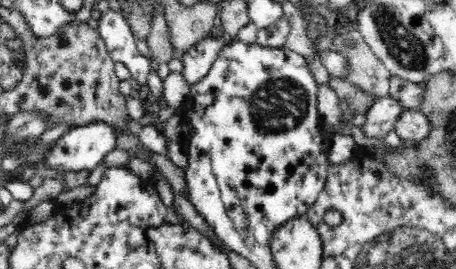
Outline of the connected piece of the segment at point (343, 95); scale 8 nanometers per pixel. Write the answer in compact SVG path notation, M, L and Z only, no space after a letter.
M328 75L327 85L334 89L338 95L338 103L342 109L342 121L340 128L344 130L346 126L352 126L352 121L358 116L366 117L376 100L376 96L366 94L362 87L350 83L350 81L334 78Z

